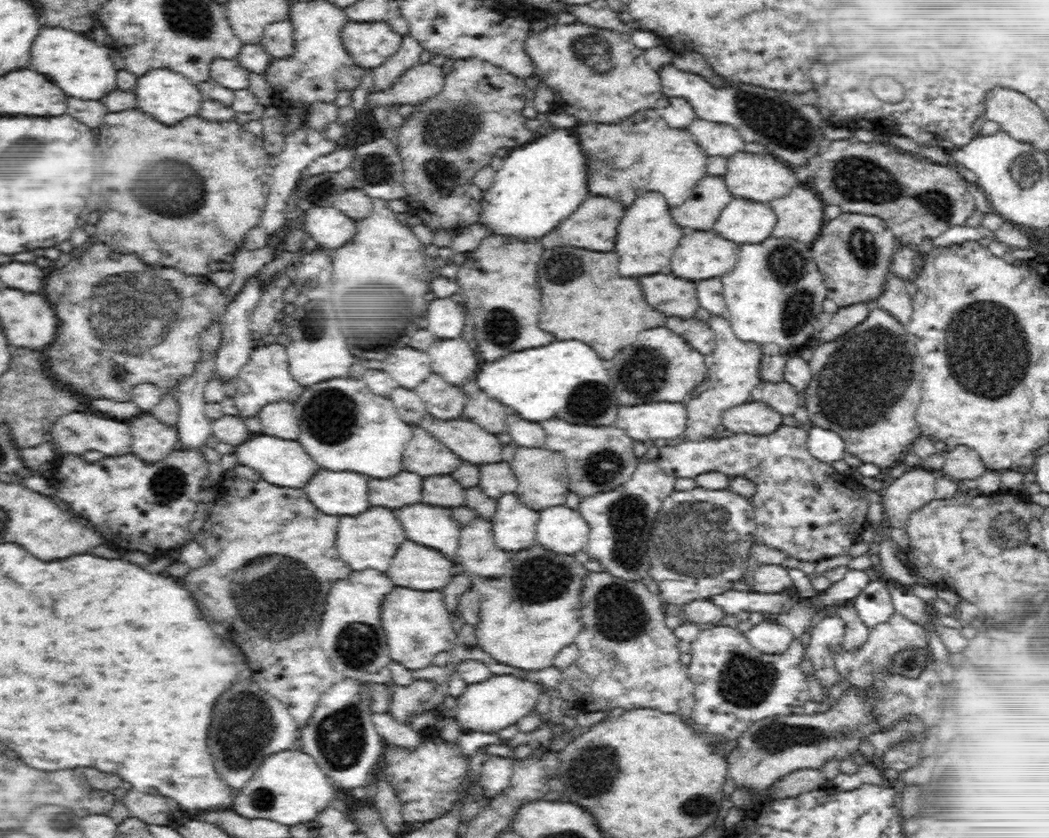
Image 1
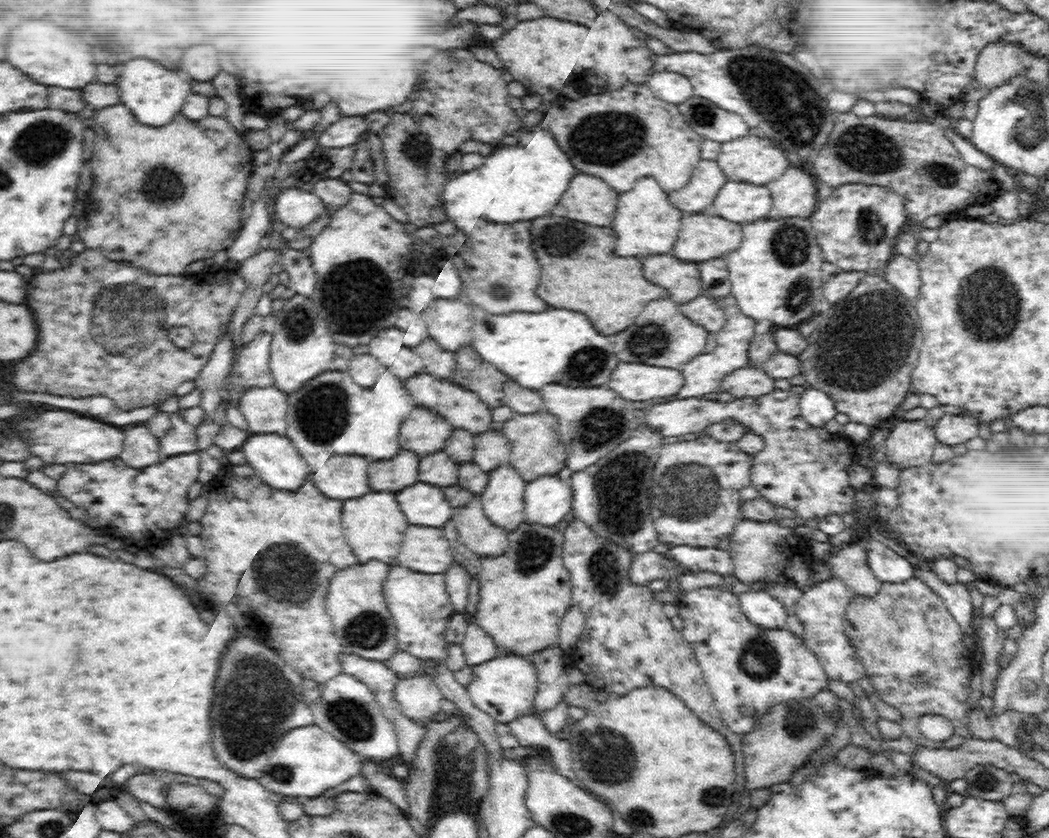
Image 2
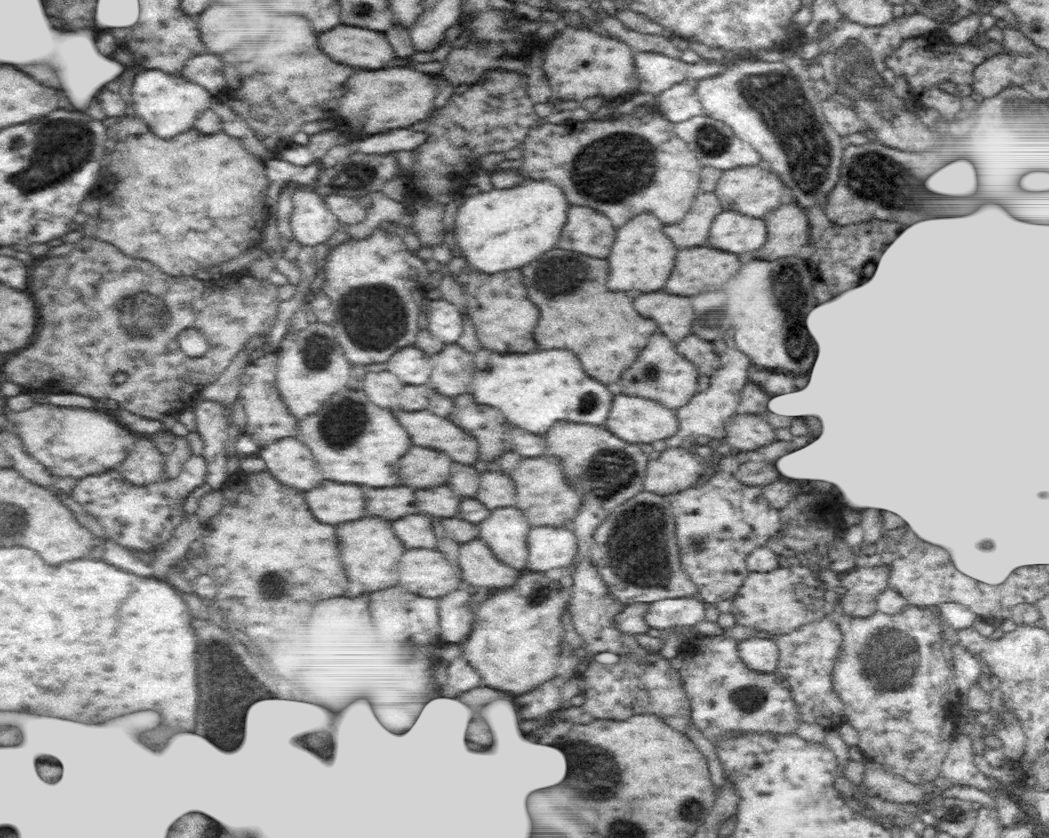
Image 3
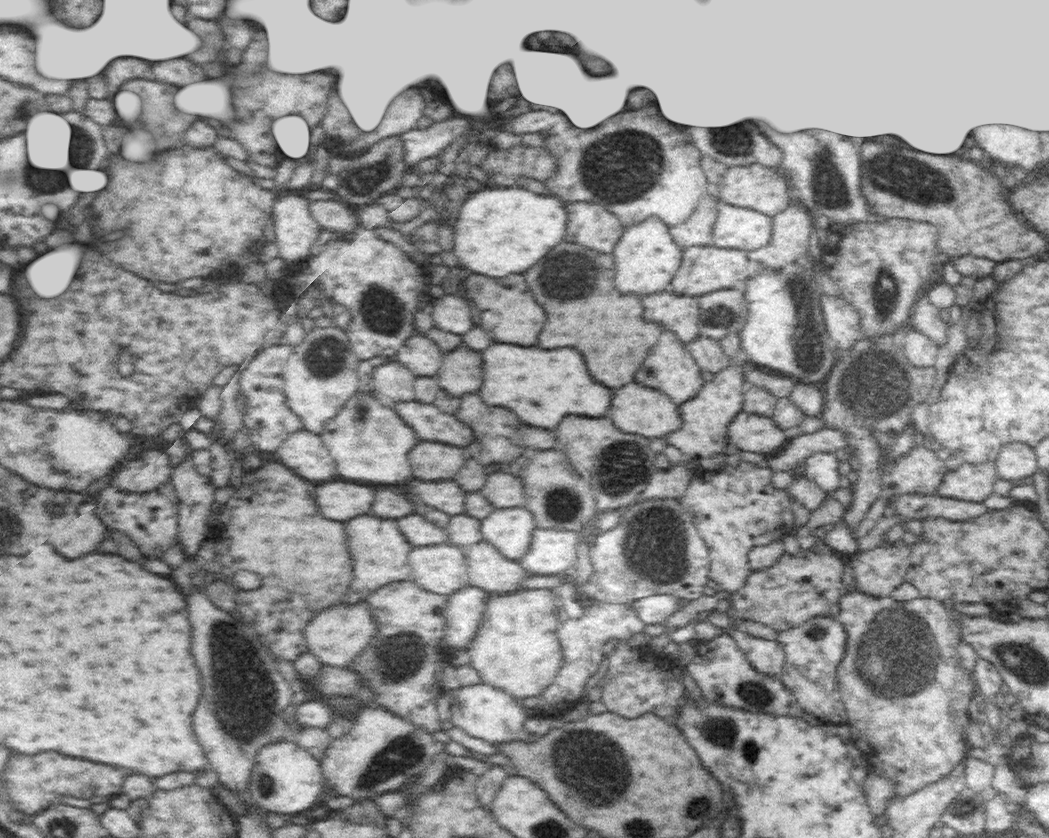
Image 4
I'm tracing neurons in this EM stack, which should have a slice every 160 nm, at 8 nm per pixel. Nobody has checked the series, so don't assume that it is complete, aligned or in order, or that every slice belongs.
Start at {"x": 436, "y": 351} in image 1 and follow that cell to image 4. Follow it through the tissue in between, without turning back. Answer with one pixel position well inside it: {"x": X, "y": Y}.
{"x": 462, "y": 375}

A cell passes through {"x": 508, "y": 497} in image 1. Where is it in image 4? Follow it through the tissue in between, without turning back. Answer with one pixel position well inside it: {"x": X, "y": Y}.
{"x": 511, "y": 531}

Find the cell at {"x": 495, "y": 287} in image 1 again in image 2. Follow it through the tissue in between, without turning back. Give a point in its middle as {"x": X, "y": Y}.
{"x": 506, "y": 271}

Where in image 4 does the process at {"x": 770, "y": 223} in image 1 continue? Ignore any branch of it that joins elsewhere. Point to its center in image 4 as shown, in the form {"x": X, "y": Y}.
{"x": 737, "y": 229}

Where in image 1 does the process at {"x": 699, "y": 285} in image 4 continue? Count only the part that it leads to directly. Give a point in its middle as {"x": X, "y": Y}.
{"x": 704, "y": 257}

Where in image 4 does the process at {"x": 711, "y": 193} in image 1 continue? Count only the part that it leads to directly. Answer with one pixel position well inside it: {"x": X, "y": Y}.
{"x": 697, "y": 232}

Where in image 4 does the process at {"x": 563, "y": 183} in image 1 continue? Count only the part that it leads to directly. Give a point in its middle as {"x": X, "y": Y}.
{"x": 497, "y": 234}

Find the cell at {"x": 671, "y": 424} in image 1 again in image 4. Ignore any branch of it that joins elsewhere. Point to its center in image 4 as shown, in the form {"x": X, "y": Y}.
{"x": 637, "y": 410}

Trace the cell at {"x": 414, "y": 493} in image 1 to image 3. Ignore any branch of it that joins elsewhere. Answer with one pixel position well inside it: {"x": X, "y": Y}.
{"x": 389, "y": 505}

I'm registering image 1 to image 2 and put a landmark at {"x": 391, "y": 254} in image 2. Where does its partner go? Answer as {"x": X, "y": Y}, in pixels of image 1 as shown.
{"x": 411, "y": 276}

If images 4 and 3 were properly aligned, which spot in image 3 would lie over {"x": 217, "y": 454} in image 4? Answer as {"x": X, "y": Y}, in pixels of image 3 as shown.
{"x": 208, "y": 461}

